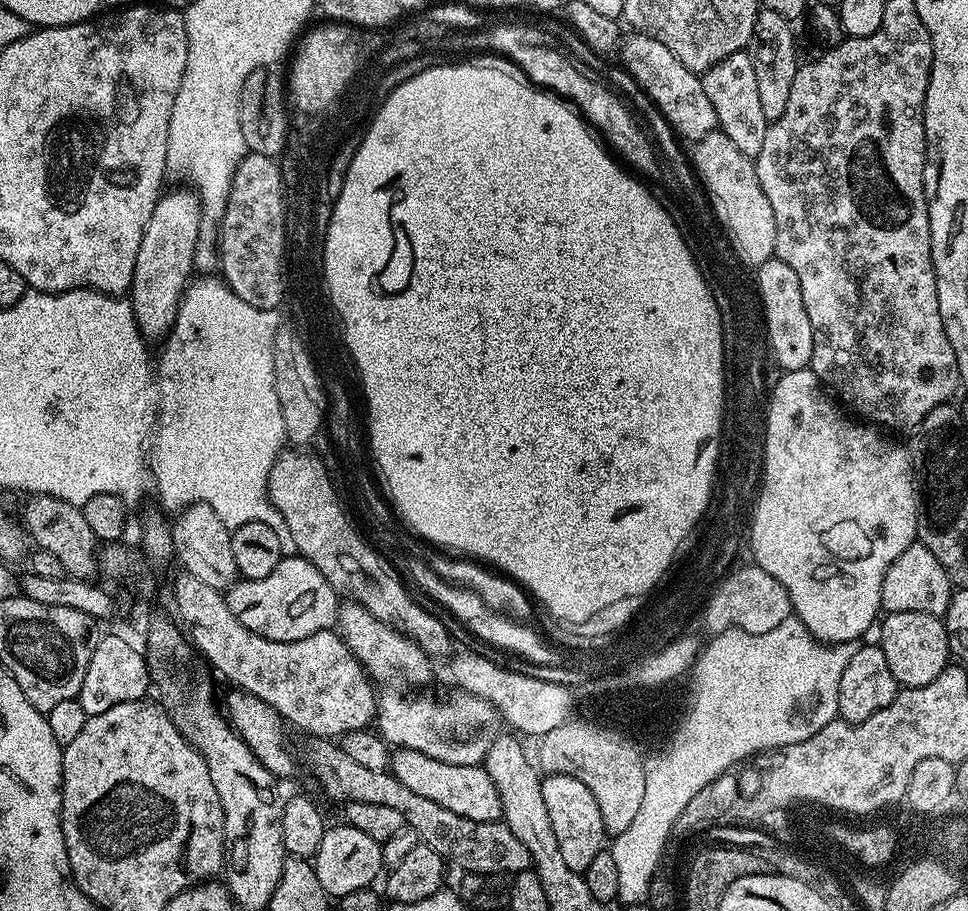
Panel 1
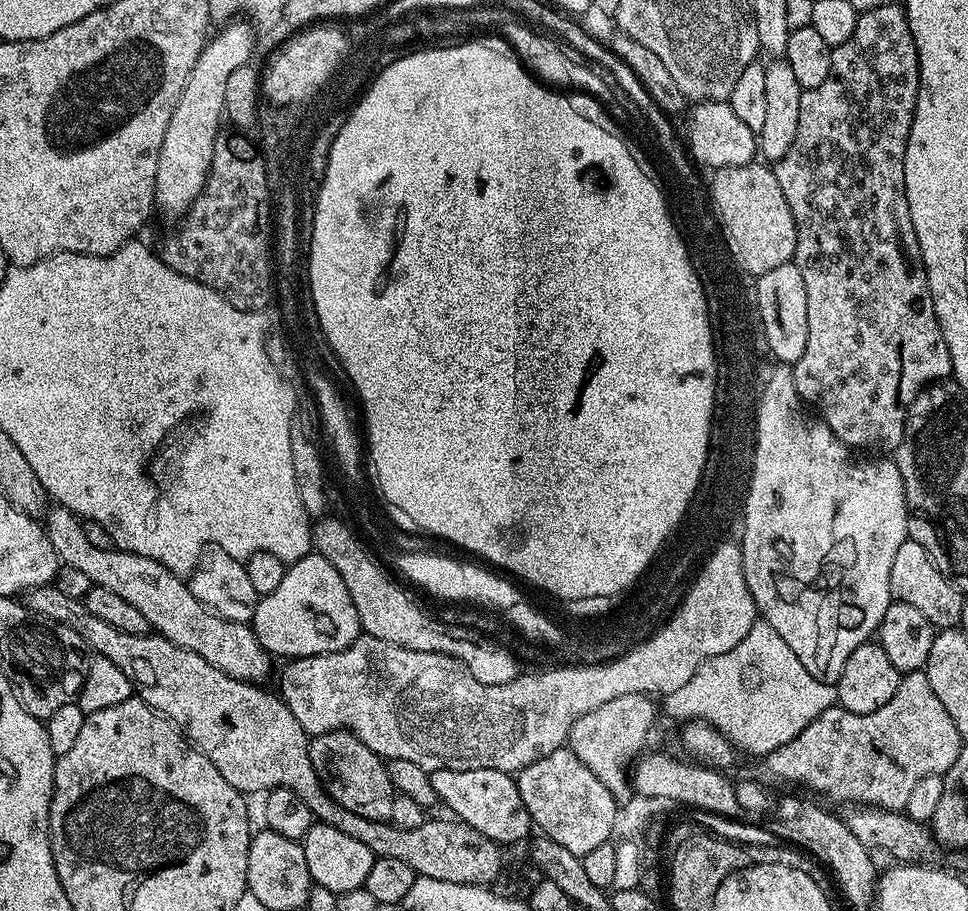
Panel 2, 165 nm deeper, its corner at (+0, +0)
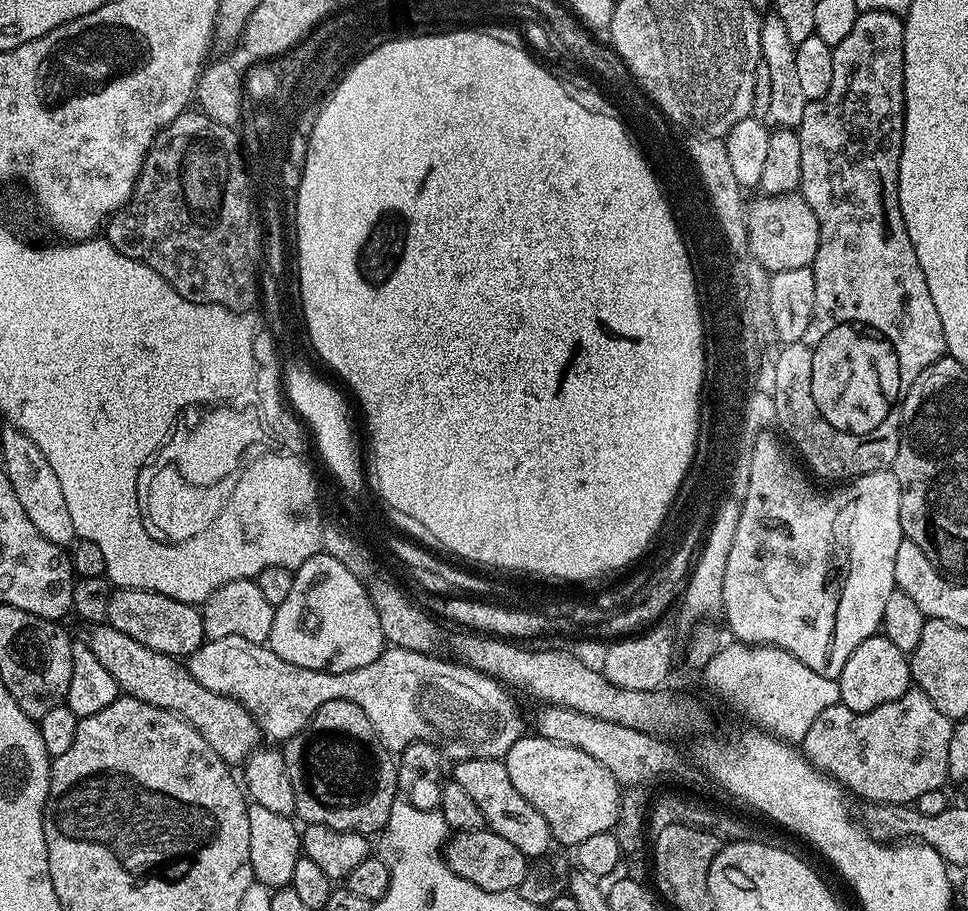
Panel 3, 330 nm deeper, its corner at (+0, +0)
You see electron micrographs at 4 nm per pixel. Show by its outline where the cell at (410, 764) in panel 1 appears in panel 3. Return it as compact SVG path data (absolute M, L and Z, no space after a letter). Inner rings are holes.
M503 759L457 760L453 768L456 769L450 772L451 779L456 780L458 786L462 786L462 790L466 790L466 794L470 794L470 798L477 803L484 815L484 823L491 831L502 834L506 842L514 842L514 846L518 846L518 850L529 858L548 855L554 844L550 826L546 818L542 818L542 814L538 814L538 810L534 810L534 806L530 806L518 790L514 790L514 782L510 782L510 774L506 774Z

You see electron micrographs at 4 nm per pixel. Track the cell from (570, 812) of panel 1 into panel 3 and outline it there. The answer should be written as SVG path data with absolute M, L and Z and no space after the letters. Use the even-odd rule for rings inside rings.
M525 734L510 746L502 759L506 774L510 774L510 782L514 782L514 790L518 790L518 794L546 818L557 845L575 846L586 842L586 838L593 834L615 829L621 785L617 784L610 770L606 770L602 762L594 762L590 754L582 754L582 750L574 750L574 746L562 746L535 734Z

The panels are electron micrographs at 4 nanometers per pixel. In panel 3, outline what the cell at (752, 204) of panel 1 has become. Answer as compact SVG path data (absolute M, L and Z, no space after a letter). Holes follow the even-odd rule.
M799 191L787 192L785 196L757 195L757 200L751 201L747 209L749 230L749 248L754 254L757 265L765 272L781 272L782 270L798 270L799 268L811 268L814 262L814 254L818 254L818 242L820 241L820 227L818 218L814 218L814 210L806 206L806 198L802 198Z

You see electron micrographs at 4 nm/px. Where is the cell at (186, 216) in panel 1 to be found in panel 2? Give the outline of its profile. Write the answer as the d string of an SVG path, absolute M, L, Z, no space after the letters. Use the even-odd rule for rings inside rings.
M228 22L223 25L220 33L213 35L207 41L198 54L198 62L194 62L194 70L190 70L190 78L186 78L186 86L174 106L174 114L170 114L170 126L166 126L166 138L162 138L162 150L158 154L158 170L156 171L156 202L155 207L160 208L168 216L183 217L188 208L202 194L206 186L208 171L214 158L214 150L218 147L216 135L220 132L220 120L225 119L224 103L226 102L226 82L238 66L249 63L253 59L252 47L256 40L252 37L251 23L236 24L237 22Z

